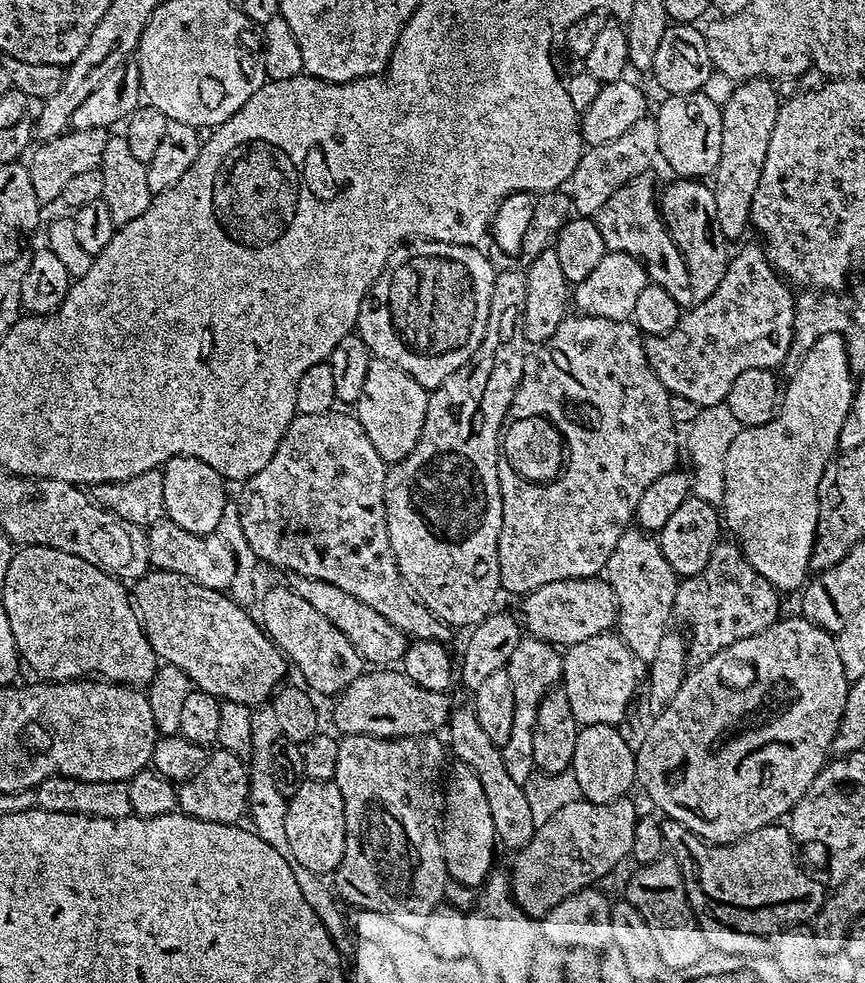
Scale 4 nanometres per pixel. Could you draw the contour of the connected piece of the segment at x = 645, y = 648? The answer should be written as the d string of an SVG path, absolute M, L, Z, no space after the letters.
M630 526L618 538L614 554L603 570L608 584L616 595L618 635L633 652L637 661L647 662L654 658L662 638L669 632L674 620L674 594L678 577L676 571L662 558L657 537L639 527Z

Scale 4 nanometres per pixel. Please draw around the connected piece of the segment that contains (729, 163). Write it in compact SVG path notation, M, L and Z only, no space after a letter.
M767 78L741 80L722 104L722 154L716 171L710 177L714 203L718 209L718 226L730 241L749 231L752 223L754 190L758 190L758 178L762 178L762 166L766 166L766 149L770 147L770 134L774 134L774 122L782 96L776 93L777 85Z

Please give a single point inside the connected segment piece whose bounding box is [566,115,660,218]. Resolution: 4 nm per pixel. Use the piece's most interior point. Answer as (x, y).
(603, 167)

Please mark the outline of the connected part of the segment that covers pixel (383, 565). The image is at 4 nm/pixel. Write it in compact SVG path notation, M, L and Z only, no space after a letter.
M344 410L292 417L282 442L278 442L278 450L274 450L274 458L243 485L244 501L238 504L242 534L246 534L246 542L250 542L250 550L254 550L261 565L285 568L285 573L293 576L330 582L330 586L338 586L338 590L346 590L358 602L378 610L386 622L394 622L412 640L451 641L453 629L415 596L398 570L386 530L386 462L374 450L374 442L366 438L366 430L362 430L355 415L347 416L340 411Z

